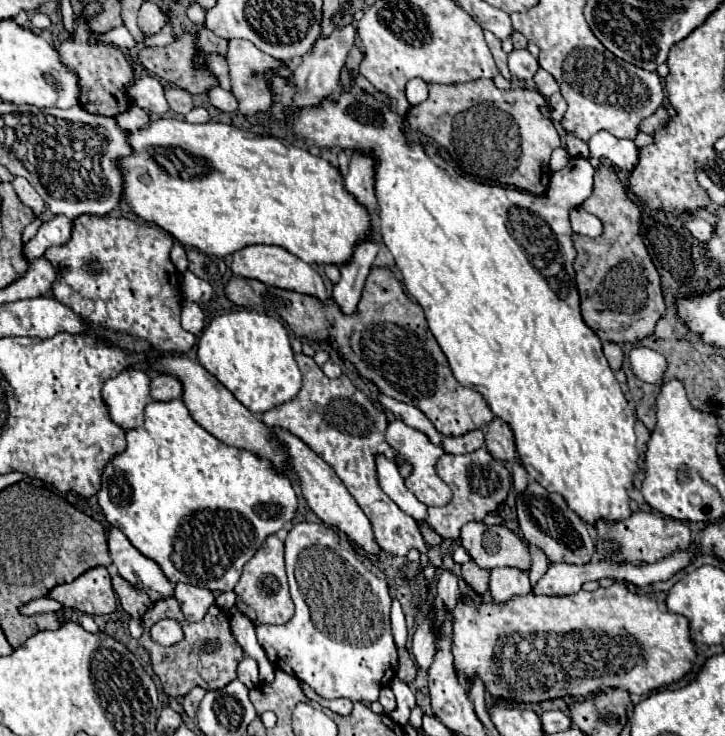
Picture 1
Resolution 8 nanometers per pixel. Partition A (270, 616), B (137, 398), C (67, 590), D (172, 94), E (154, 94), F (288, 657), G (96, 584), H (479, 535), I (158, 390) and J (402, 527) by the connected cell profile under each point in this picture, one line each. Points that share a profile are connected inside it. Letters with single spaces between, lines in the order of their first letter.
A
B
C G
D
E
F
H
I
J

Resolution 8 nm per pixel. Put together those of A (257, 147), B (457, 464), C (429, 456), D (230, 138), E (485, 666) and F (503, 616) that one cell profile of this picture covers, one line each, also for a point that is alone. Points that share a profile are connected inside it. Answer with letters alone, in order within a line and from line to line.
A D
B
C
E F

